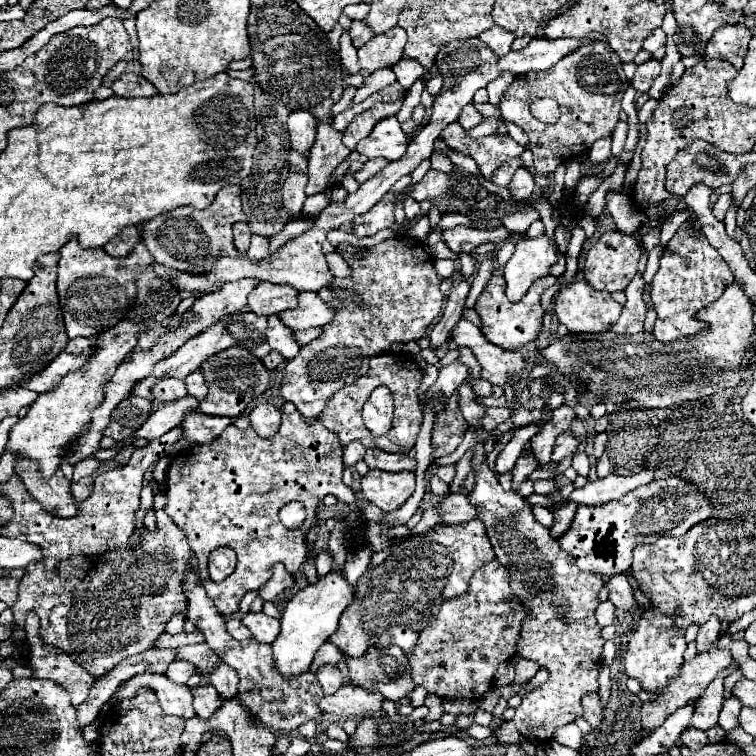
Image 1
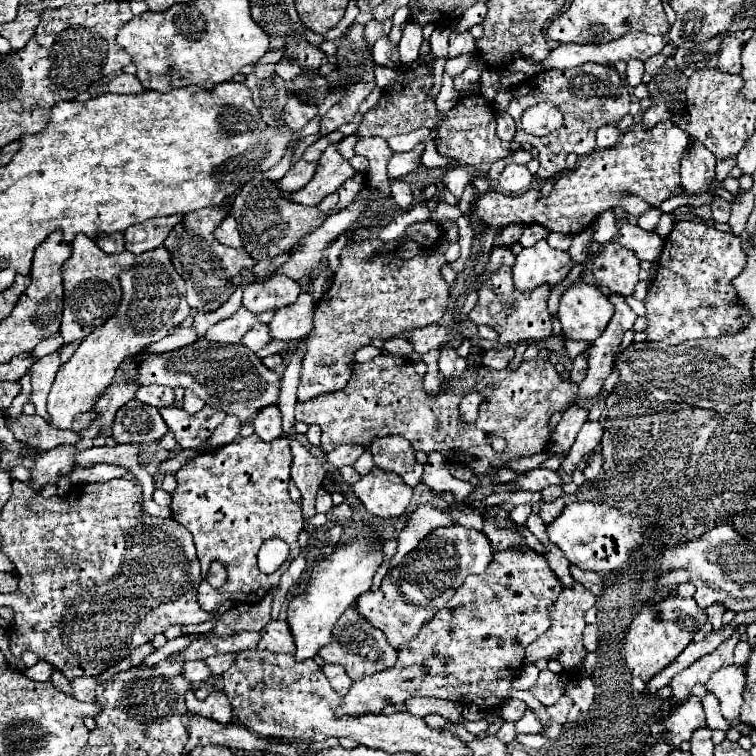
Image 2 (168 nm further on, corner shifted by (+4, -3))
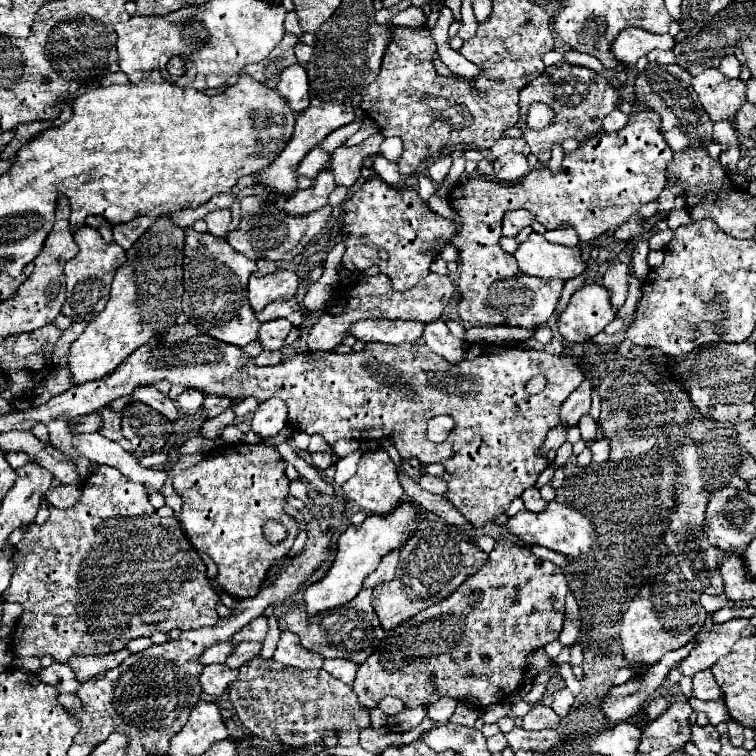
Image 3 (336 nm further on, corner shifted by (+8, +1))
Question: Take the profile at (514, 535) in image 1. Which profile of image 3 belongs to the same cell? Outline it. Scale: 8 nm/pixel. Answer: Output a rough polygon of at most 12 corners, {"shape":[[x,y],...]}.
{"shape":[[559,691],[553,711],[565,717],[573,707],[575,697],[569,691]]}

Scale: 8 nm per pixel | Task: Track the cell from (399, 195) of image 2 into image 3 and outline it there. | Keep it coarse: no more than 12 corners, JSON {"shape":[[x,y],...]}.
{"shape":[[383,155],[373,159],[373,169],[385,183],[399,185],[397,163],[389,163]]}

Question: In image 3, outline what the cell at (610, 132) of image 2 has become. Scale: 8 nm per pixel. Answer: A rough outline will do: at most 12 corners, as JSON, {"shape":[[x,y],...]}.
{"shape":[[619,109],[603,119],[603,131],[613,133],[623,129],[629,121]]}

